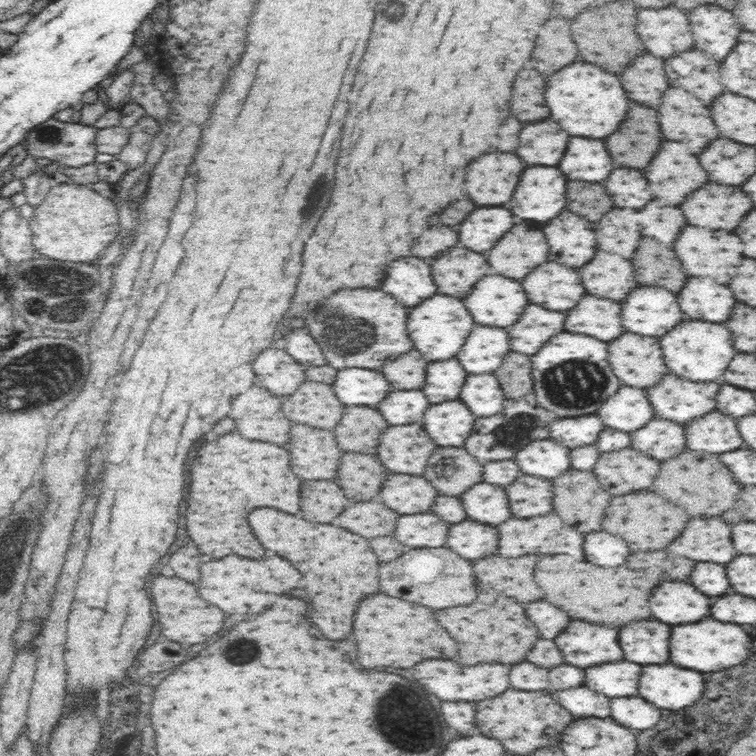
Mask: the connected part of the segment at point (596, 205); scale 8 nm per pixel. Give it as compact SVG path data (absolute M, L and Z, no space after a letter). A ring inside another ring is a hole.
M568 182L568 208L576 214L582 214L586 208L589 222L600 220L611 210L613 202L606 194L602 184L594 182Z

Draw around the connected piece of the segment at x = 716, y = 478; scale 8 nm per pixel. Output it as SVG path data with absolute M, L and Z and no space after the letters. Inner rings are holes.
M684 452L678 458L668 458L662 462L662 470L654 480L654 486L658 486L658 490L662 490L662 494L668 498L682 498L682 502L686 502L686 506L696 512L694 516L714 516L730 510L736 494L742 490L742 484L734 480L732 472L716 456L700 456L698 452Z

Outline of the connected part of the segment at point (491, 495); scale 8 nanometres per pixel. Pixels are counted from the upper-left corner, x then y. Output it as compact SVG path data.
M482 481L459 496L468 519L494 527L512 518L508 495L503 487Z

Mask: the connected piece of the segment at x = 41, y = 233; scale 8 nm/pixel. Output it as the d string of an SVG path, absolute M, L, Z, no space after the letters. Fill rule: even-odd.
M73 182L55 184L44 202L34 209L29 221L36 252L62 262L92 264L90 260L96 260L98 254L110 246L120 232L116 204L88 186Z

